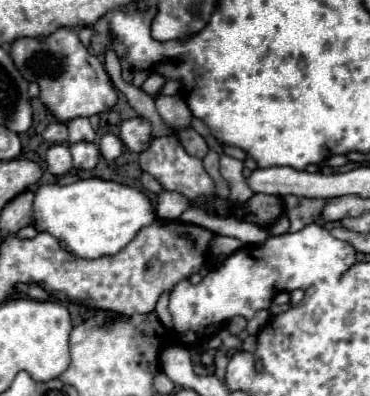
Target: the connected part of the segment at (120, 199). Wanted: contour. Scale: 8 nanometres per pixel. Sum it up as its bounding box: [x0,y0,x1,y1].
[33,178,157,258]

